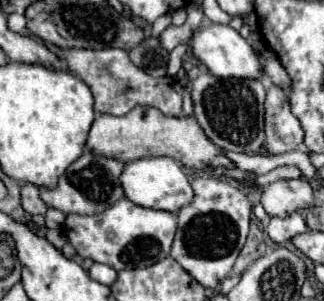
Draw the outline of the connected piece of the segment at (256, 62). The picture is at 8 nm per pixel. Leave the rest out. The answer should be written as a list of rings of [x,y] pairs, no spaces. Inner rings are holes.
[[[206,24],[192,32],[192,52],[206,64],[206,68],[218,78],[260,78],[260,58],[254,54],[248,40],[244,40],[234,28],[224,24]]]

